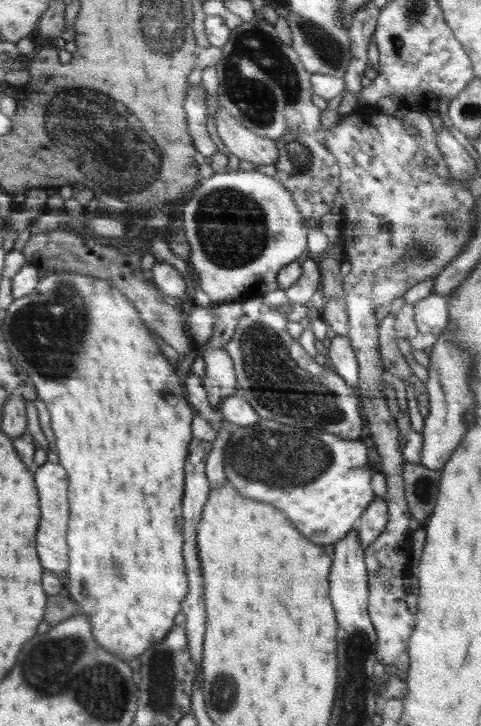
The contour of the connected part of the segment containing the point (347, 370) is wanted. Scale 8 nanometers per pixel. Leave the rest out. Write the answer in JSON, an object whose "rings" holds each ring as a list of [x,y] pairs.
{"rings":[[[334,335],[330,347],[325,350],[332,362],[333,371],[339,374],[352,387],[358,387],[358,364],[351,340],[347,336]]]}

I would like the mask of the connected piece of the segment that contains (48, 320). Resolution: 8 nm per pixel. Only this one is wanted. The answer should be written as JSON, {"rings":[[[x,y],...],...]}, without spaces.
{"rings":[[[57,272],[50,273],[48,276],[44,276],[39,280],[39,286],[35,288],[34,291],[31,292],[30,295],[24,296],[19,299],[13,299],[11,305],[6,309],[6,318],[4,318],[3,331],[6,333],[7,344],[11,349],[12,358],[16,359],[16,364],[18,367],[22,369],[22,373],[26,375],[27,380],[34,383],[36,388],[36,394],[40,397],[44,402],[45,406],[48,409],[50,418],[51,418],[51,427],[55,434],[55,446],[56,446],[56,454],[58,454],[58,462],[66,469],[68,478],[69,478],[69,487],[68,487],[68,502],[69,502],[69,521],[67,524],[67,533],[66,533],[66,542],[67,545],[70,546],[70,554],[68,554],[68,558],[72,564],[68,566],[68,576],[66,576],[66,584],[65,590],[66,594],[70,596],[73,600],[80,604],[80,608],[83,611],[83,614],[86,615],[88,622],[90,622],[90,626],[92,628],[92,636],[94,636],[94,640],[104,648],[104,650],[108,650],[108,652],[112,652],[112,654],[116,654],[116,656],[122,658],[122,660],[132,661],[133,659],[140,658],[142,653],[150,648],[153,644],[159,643],[170,631],[173,625],[175,624],[174,619],[176,615],[181,611],[181,604],[184,600],[184,597],[188,592],[188,581],[186,578],[186,570],[184,570],[184,559],[182,554],[182,542],[184,542],[184,538],[182,538],[182,509],[181,504],[183,497],[183,488],[185,485],[184,482],[184,462],[186,456],[188,456],[188,445],[190,441],[193,439],[192,432],[190,432],[190,422],[192,422],[193,416],[196,415],[194,408],[189,404],[187,399],[187,392],[185,391],[185,387],[180,383],[180,379],[178,375],[176,375],[176,364],[170,364],[168,359],[161,353],[161,350],[158,348],[158,345],[155,343],[154,335],[150,333],[149,328],[144,324],[138,310],[136,307],[124,296],[116,287],[112,286],[108,280],[100,280],[99,278],[92,277],[90,275],[84,275],[76,272]]]}

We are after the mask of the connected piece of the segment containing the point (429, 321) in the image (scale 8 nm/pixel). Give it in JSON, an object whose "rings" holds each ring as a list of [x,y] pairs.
{"rings":[[[431,293],[414,304],[414,322],[420,334],[435,334],[448,327],[448,297]]]}

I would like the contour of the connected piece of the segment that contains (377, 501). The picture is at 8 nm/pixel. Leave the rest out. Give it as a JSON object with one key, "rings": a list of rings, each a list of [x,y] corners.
{"rings":[[[376,496],[367,509],[357,518],[355,530],[363,546],[369,545],[386,526],[388,507],[384,499]]]}

